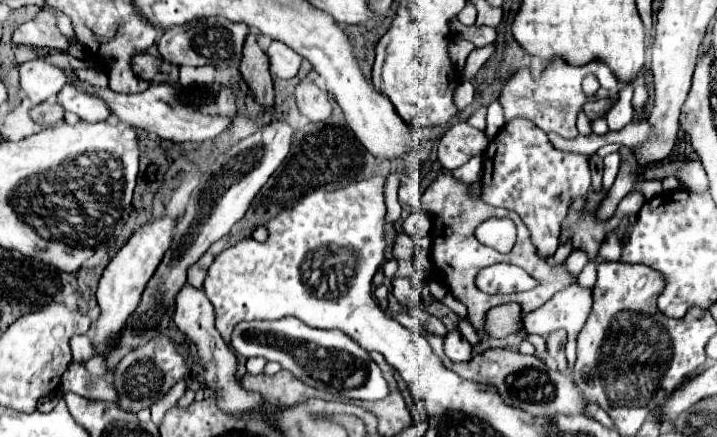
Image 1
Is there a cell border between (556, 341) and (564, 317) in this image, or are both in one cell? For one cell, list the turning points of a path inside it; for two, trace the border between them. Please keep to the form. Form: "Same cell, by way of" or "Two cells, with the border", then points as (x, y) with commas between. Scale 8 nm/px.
Two cells, with the border (546, 338), (548, 335), (550, 335), (550, 333), (554, 331), (565, 329), (565, 332), (567, 333), (567, 346), (565, 346), (567, 368)

